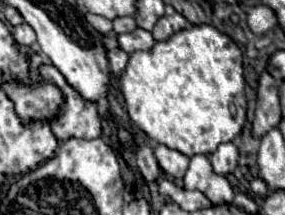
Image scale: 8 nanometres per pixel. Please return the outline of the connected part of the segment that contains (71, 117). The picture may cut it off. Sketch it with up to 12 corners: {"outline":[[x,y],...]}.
{"outline":[[45,64],[39,74],[63,90],[61,116],[51,120],[57,140],[97,138],[101,118]]}

